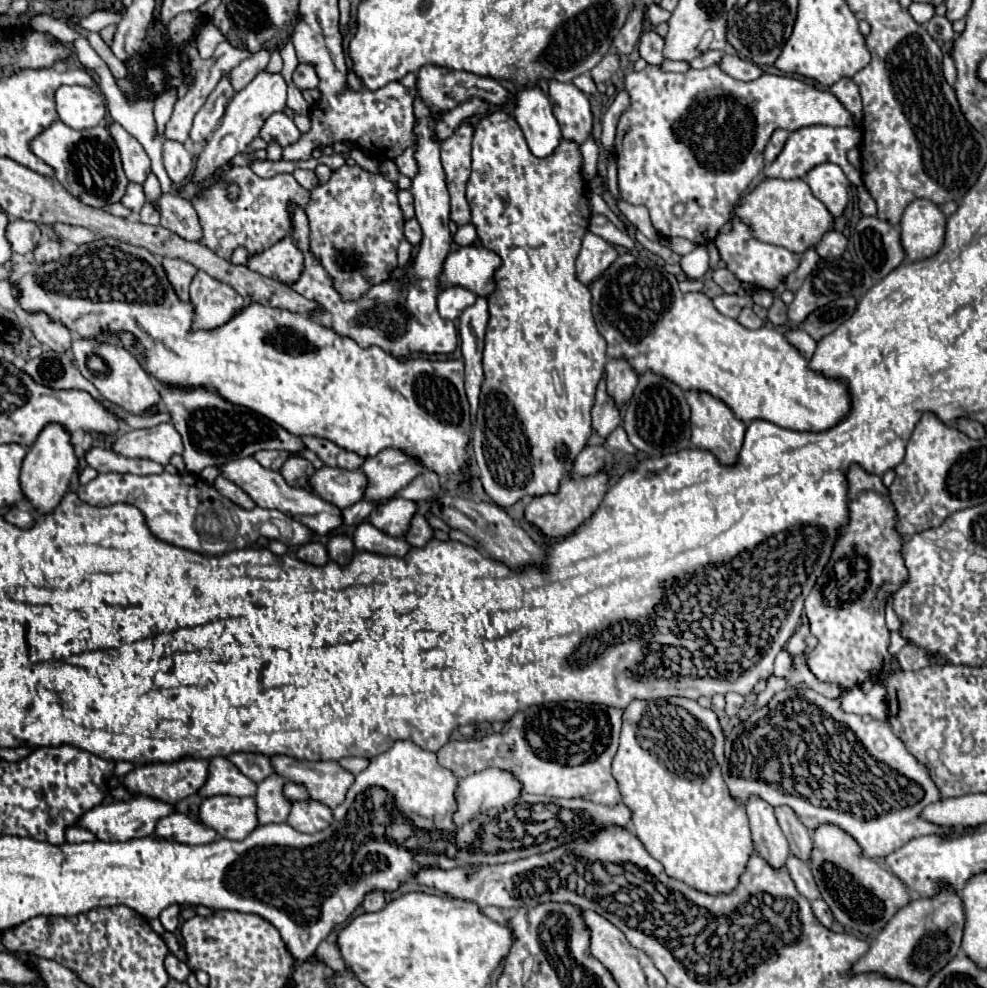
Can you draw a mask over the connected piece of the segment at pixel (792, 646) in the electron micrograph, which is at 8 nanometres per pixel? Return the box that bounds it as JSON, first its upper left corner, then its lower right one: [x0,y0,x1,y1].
[786,624,810,658]

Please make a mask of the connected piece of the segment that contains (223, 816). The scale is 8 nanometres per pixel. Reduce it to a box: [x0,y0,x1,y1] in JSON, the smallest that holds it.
[200,796,256,840]

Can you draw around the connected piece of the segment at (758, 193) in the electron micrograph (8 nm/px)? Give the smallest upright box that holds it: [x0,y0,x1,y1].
[734,180,834,254]

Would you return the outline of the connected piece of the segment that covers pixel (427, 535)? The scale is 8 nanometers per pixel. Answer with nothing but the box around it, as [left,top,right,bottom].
[404,514,434,548]

